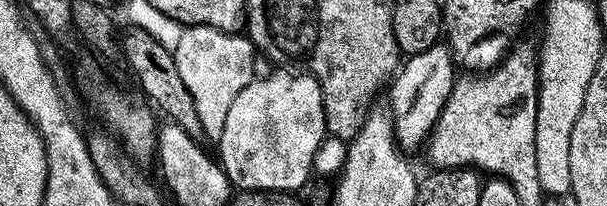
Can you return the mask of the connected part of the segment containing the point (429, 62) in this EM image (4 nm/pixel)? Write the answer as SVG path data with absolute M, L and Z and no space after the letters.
M444 44L431 46L426 48L426 52L411 55L399 67L398 73L390 82L390 90L392 86L390 117L396 130L396 141L405 151L414 149L419 142L421 145L431 134L438 116L444 111L444 105L457 77L458 70L452 61L452 52Z

